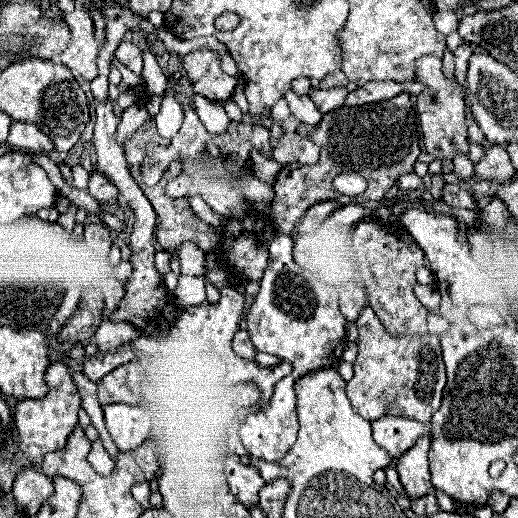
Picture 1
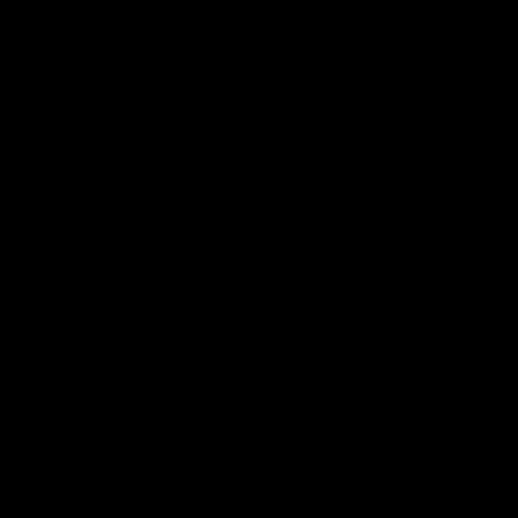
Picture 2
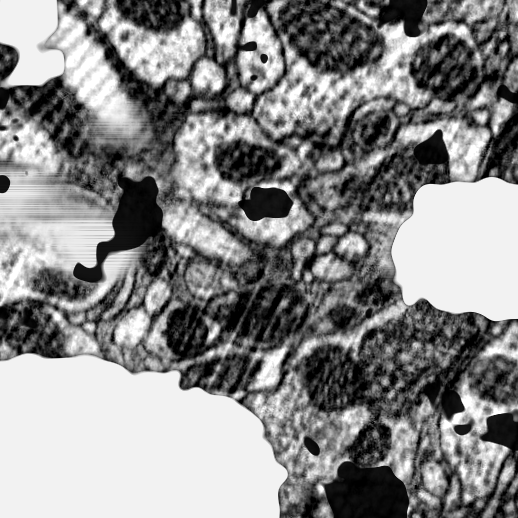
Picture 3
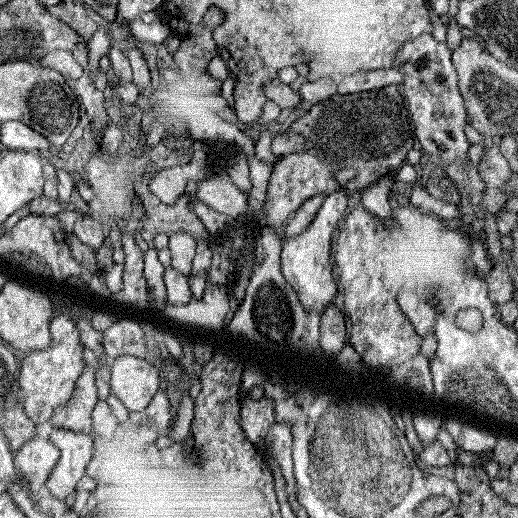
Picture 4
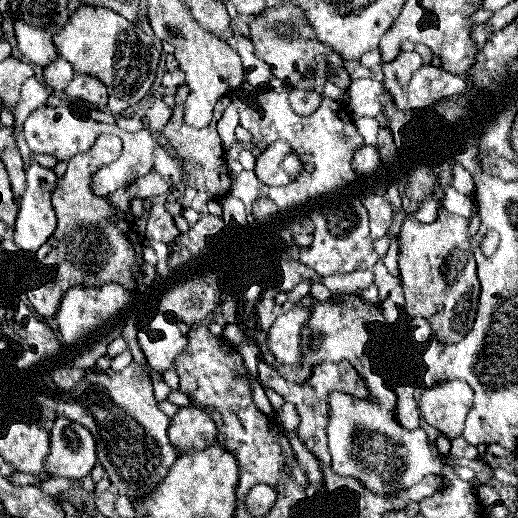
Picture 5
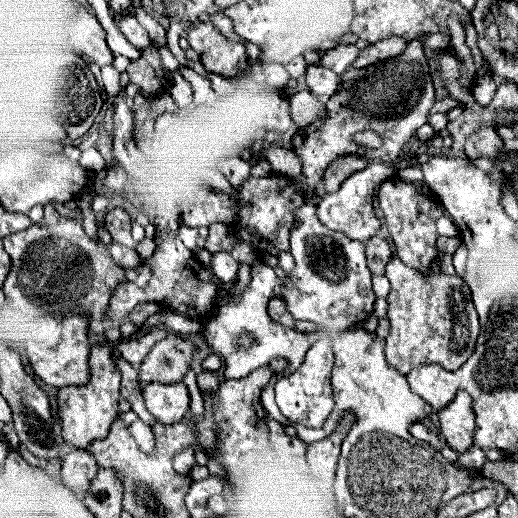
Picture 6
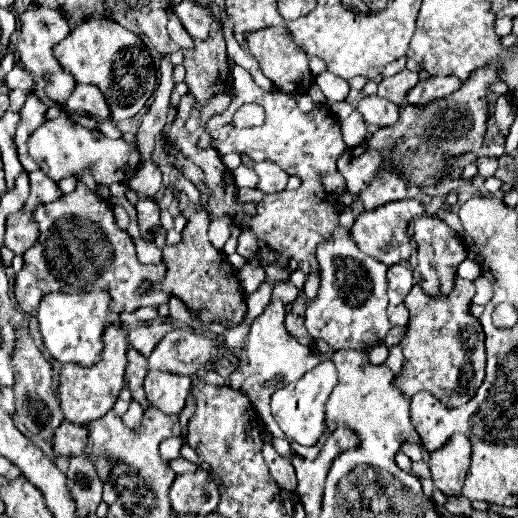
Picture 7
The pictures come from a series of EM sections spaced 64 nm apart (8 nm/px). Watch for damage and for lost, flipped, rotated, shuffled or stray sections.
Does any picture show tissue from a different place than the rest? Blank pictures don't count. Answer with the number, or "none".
3

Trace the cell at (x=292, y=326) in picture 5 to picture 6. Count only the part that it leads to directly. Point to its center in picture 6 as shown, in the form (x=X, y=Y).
(x=305, y=397)

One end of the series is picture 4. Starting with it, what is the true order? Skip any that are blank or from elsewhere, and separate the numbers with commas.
4, 1, 6, 7, 5

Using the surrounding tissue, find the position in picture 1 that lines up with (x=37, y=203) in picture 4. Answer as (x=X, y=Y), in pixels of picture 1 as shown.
(x=45, y=208)

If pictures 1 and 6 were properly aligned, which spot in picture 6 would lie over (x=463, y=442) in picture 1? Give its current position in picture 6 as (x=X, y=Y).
(x=504, y=387)

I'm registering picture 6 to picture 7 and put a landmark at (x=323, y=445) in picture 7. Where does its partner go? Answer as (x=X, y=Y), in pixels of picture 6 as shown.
(x=330, y=425)

